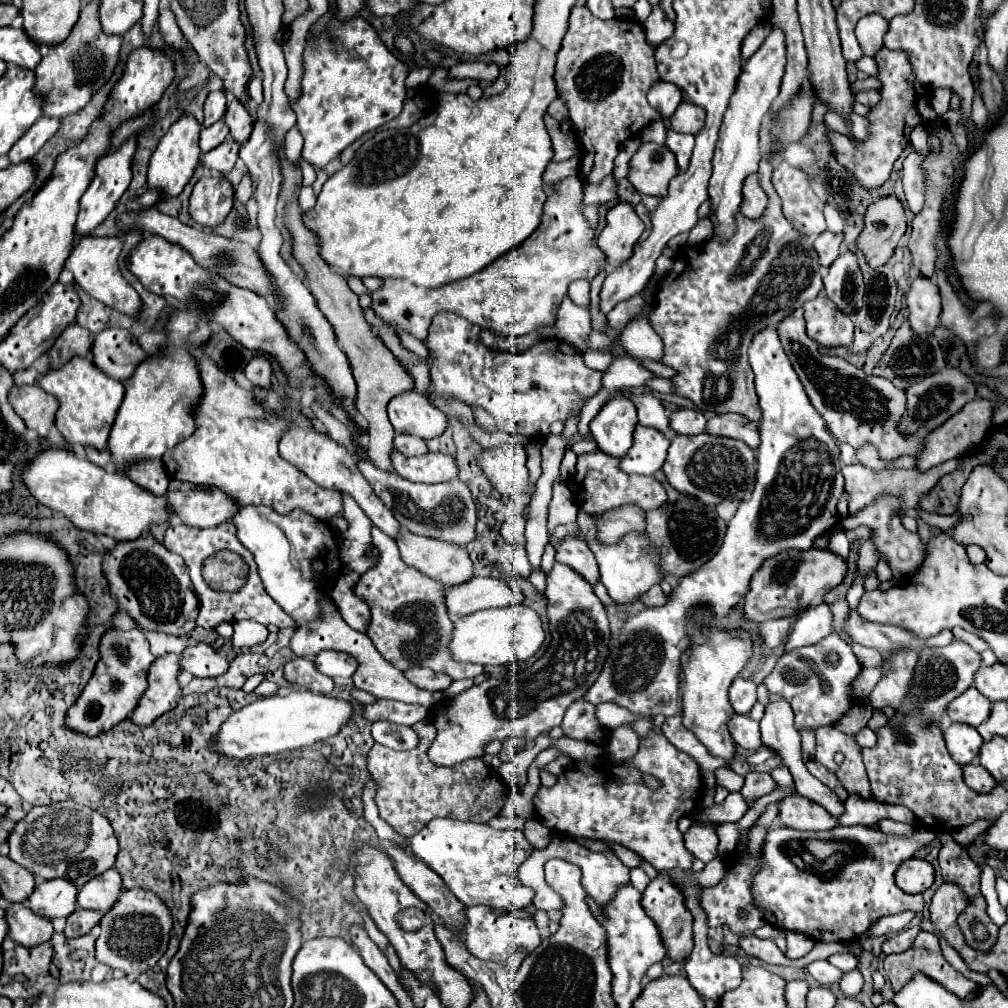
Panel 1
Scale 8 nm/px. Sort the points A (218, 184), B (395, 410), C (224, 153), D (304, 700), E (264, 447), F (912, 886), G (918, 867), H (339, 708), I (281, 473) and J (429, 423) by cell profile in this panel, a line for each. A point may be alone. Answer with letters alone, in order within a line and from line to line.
A
B J
C
D H
E I
F G

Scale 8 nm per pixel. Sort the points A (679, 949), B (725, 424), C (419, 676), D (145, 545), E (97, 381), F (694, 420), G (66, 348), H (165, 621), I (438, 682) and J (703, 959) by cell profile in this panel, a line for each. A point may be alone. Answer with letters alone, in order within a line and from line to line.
A
B
C I
D H
E
F
G
J

